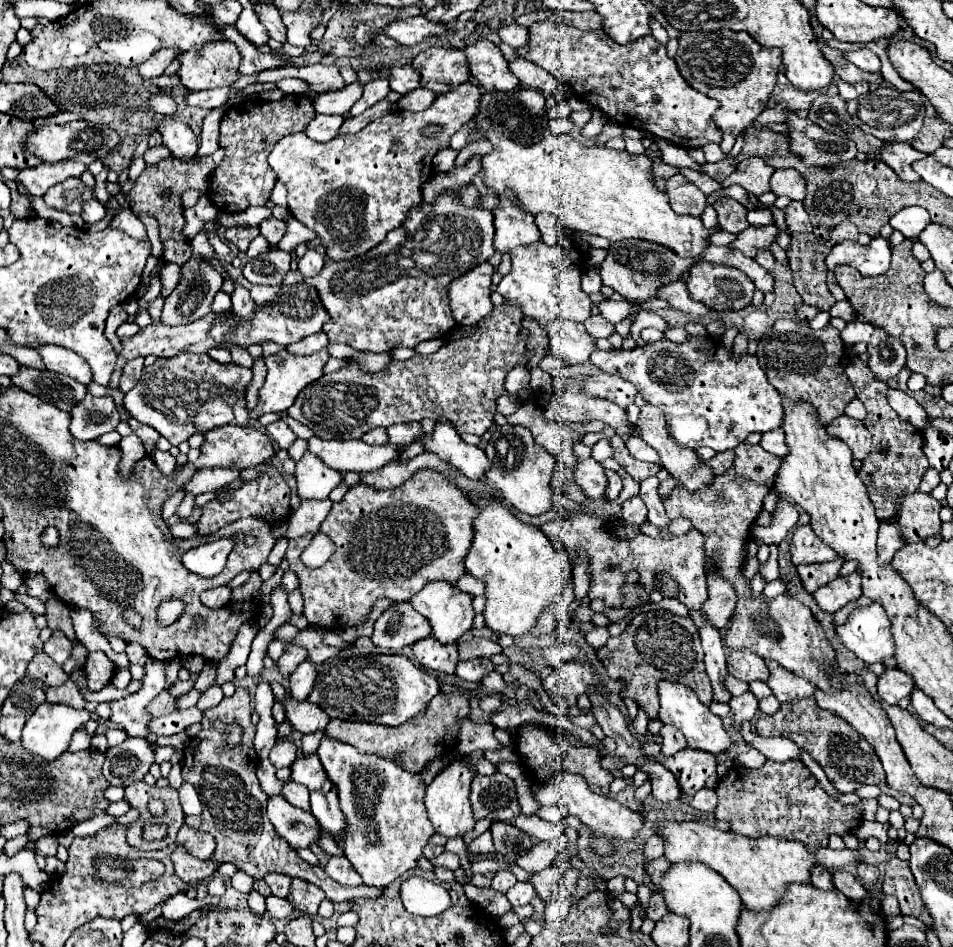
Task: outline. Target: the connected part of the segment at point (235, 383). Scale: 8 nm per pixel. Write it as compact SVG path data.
M182 352L172 358L158 358L152 366L144 366L138 384L124 398L124 408L138 422L156 428L172 446L178 446L192 434L204 434L234 422L232 406L250 380L250 368L242 368L234 362L218 364L208 354Z

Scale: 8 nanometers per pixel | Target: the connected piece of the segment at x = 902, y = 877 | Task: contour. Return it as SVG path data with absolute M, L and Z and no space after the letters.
M896 856L888 860L884 882L882 882L882 890L886 894L896 896L902 914L914 916L920 922L932 926L932 916L924 908L924 902L920 898L920 890L916 888L916 882L914 882L914 876L910 872L908 862L904 862L904 860L896 858Z

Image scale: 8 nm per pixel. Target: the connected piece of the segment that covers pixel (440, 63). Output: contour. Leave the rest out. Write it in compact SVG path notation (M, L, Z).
M432 46L420 52L412 66L422 74L422 88L432 90L434 94L450 92L470 78L468 60L460 48Z

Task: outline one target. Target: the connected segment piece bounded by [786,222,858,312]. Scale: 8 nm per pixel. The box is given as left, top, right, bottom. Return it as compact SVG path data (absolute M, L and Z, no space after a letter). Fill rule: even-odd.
M842 222L840 226L836 224L836 228L832 228L832 234L828 236L828 240L818 240L814 234L790 234L790 246L786 248L786 254L788 254L788 264L794 272L794 286L796 286L798 294L802 296L804 304L818 308L820 312L830 310L836 302L826 284L828 270L826 270L824 260L830 254L832 246L842 240L858 240L858 228L852 222Z

